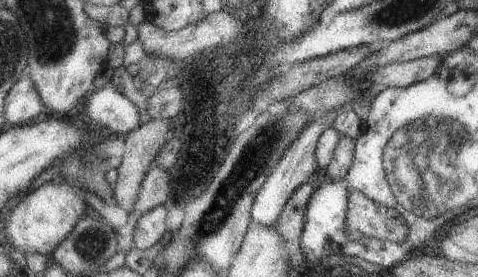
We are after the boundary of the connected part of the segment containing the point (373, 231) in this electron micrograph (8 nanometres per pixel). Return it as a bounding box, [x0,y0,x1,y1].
[343,188,409,244]

